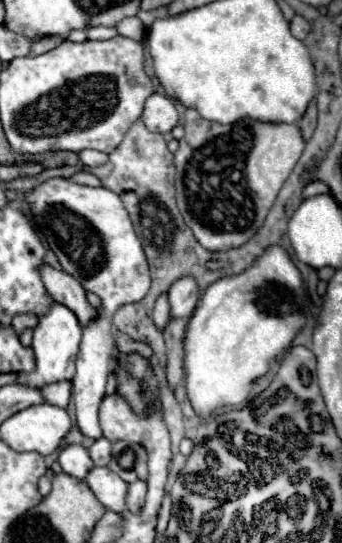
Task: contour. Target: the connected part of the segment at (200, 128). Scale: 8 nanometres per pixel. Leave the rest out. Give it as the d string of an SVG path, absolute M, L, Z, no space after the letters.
M187 109L185 113L185 137L179 141L179 149L175 151L175 167L177 167L177 175L175 175L175 187L177 187L177 207L185 219L185 223L193 229L197 241L201 241L201 245L205 245L207 249L229 249L229 247L237 247L243 245L249 237L255 235L255 231L263 225L265 215L269 213L281 185L285 183L285 179L289 177L289 173L293 171L295 163L299 161L301 153L303 153L305 141L301 137L301 129L297 127L297 123L263 123L263 121L255 121L255 119L241 119L237 123L231 125L221 125L215 121L207 121L203 117L199 117L199 113L195 109Z

